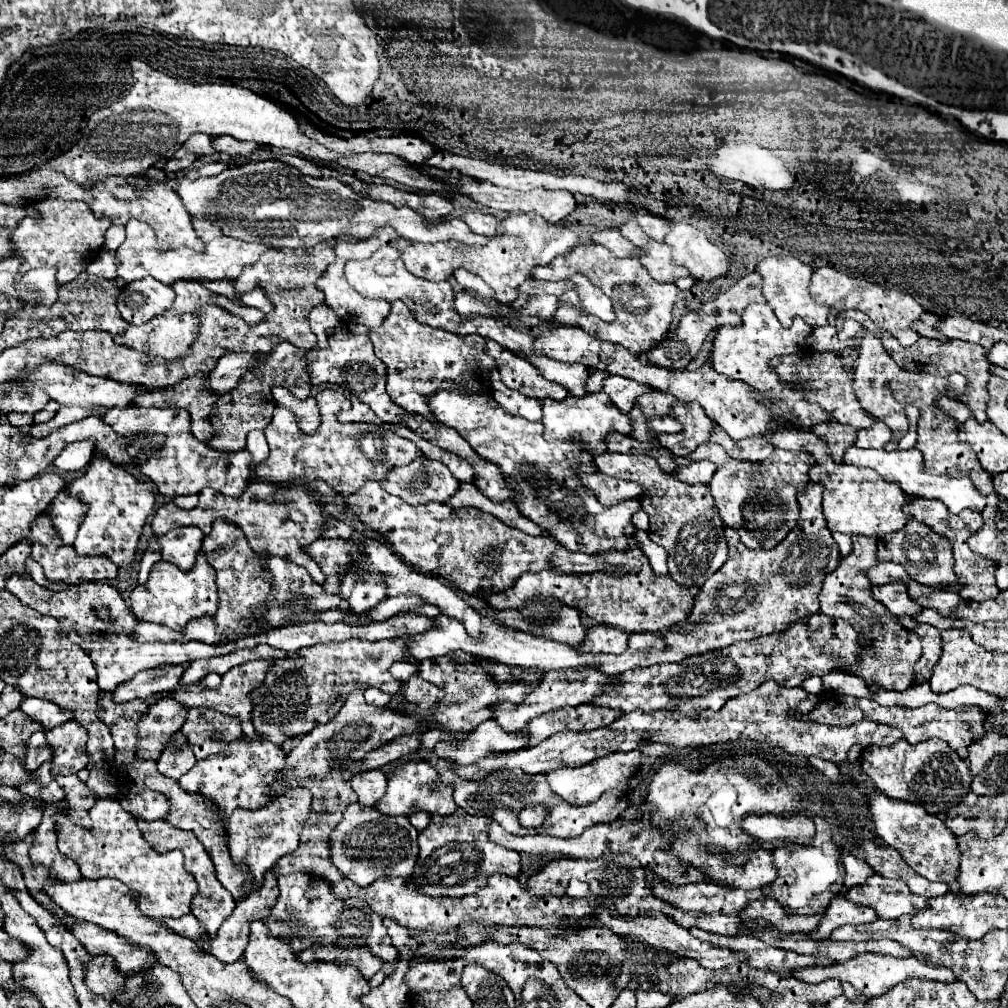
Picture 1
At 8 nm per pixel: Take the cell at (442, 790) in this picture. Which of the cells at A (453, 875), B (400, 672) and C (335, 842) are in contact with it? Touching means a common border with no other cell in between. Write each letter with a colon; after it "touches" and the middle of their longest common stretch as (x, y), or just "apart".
A: touches (444, 815)
B: apart
C: touches (389, 815)

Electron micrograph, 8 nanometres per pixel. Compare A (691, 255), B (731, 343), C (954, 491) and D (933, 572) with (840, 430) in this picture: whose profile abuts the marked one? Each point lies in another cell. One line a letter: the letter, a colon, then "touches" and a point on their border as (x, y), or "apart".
A: apart
B: touches (818, 423)
C: touches (846, 450)
D: apart

